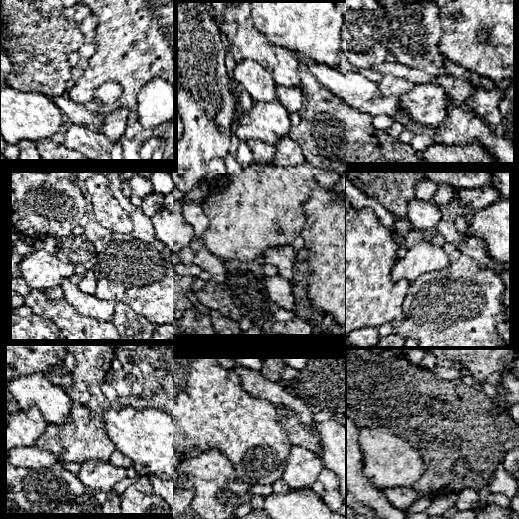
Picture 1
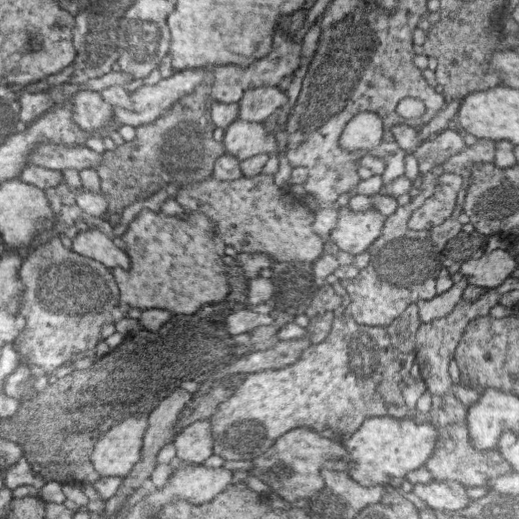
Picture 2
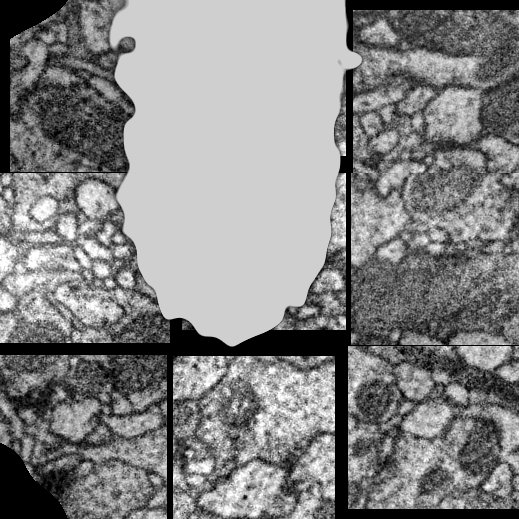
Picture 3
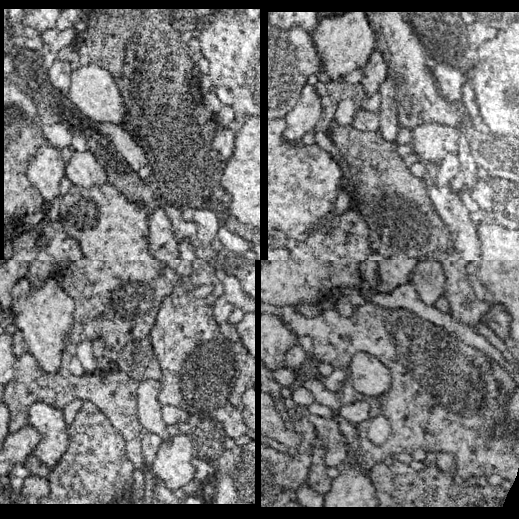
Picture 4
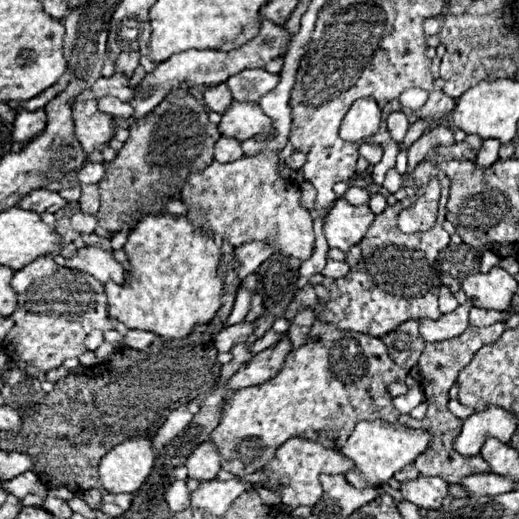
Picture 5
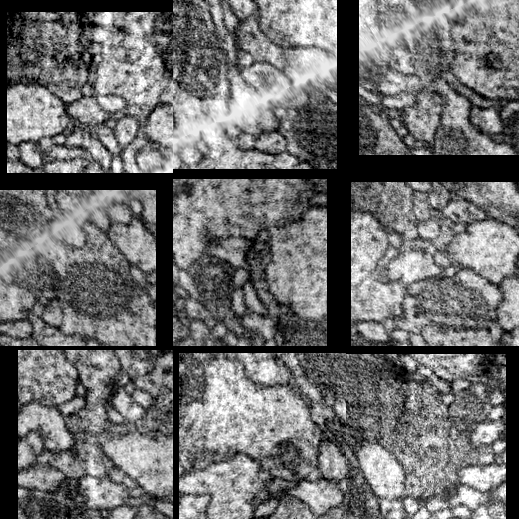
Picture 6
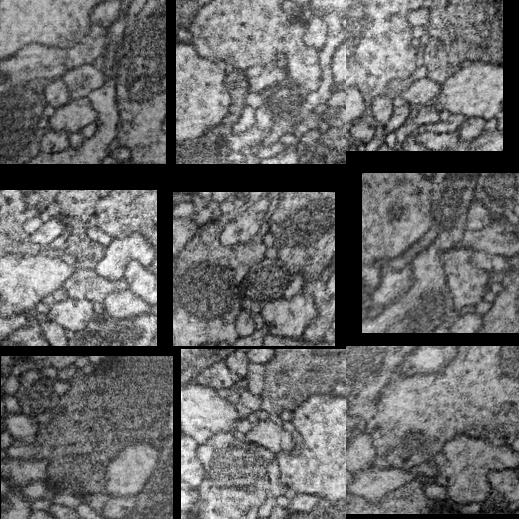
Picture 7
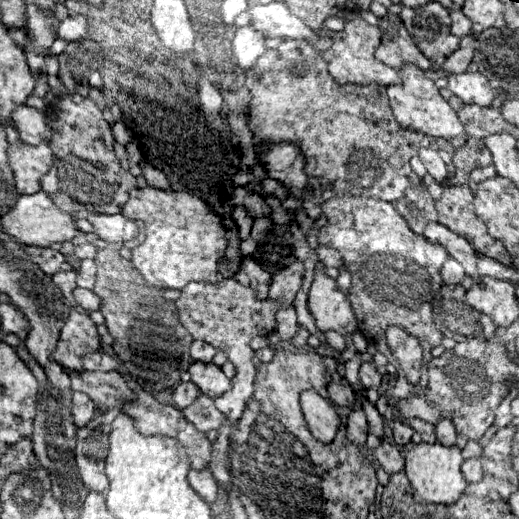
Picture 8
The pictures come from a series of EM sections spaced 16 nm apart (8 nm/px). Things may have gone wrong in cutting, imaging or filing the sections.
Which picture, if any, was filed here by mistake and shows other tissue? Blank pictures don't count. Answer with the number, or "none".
none

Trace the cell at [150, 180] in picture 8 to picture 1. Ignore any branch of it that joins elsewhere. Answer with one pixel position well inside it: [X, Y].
[366, 339]

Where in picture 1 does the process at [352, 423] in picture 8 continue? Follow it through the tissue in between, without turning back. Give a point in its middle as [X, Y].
[114, 126]

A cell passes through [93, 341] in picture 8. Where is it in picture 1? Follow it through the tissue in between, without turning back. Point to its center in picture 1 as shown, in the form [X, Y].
[426, 104]

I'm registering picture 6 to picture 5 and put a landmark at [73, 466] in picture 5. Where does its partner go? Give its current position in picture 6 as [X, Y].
[426, 476]

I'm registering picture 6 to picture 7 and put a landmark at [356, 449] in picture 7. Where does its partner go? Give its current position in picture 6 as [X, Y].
[334, 457]

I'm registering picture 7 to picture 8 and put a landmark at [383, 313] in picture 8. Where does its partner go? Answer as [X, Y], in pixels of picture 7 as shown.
[211, 253]

